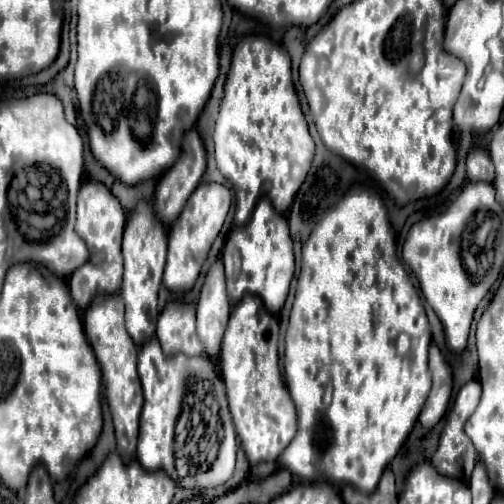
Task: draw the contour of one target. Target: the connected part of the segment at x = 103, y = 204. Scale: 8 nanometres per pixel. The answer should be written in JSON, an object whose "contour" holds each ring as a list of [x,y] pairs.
{"contour":[[[86,181],[80,187],[80,195],[78,195],[78,211],[76,211],[76,233],[86,241],[90,259],[76,269],[76,275],[70,277],[70,287],[74,289],[74,301],[78,307],[88,307],[92,297],[96,293],[116,293],[120,289],[122,283],[122,253],[120,253],[120,243],[122,243],[122,231],[126,225],[126,211],[122,209],[120,201],[110,193],[110,189],[106,189],[104,183],[100,181]]]}

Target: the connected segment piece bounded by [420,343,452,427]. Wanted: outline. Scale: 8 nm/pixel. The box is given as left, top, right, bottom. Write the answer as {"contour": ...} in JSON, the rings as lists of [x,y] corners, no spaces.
{"contour":[[[436,343],[430,345],[430,371],[432,371],[434,383],[426,399],[424,411],[420,413],[420,423],[424,427],[434,427],[442,419],[450,401],[450,393],[452,393],[452,369],[442,357]]]}

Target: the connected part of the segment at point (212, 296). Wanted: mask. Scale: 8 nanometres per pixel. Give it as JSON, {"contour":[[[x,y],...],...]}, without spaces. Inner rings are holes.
{"contour":[[[216,259],[204,279],[198,297],[198,337],[210,357],[220,353],[222,335],[230,317],[230,299],[224,287],[224,267]]]}

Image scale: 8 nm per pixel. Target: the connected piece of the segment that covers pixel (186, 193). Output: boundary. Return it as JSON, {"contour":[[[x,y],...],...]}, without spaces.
{"contour":[[[196,127],[188,129],[184,135],[184,143],[182,143],[182,153],[178,157],[178,161],[162,175],[162,179],[158,181],[156,187],[156,195],[154,195],[154,207],[156,207],[156,215],[162,223],[170,225],[182,211],[184,203],[188,201],[188,197],[192,195],[192,191],[198,187],[202,175],[206,171],[206,151],[204,151],[204,143],[202,137],[198,133]]]}

